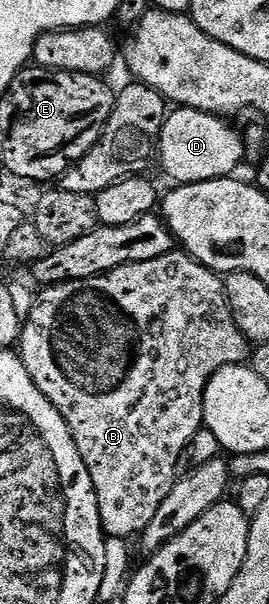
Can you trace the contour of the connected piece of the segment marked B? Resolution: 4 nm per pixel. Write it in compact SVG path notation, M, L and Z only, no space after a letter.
M172 252L165 256L157 256L157 260L141 260L133 264L118 266L108 274L98 274L85 280L62 282L56 286L48 286L34 299L31 315L22 323L21 333L17 341L17 353L22 358L29 376L33 376L33 384L41 388L44 396L61 412L71 435L75 438L77 452L81 452L81 460L85 460L85 468L89 468L89 476L93 480L93 488L99 505L98 525L107 538L122 538L142 535L143 529L153 520L161 500L171 491L171 485L177 481L179 457L183 454L185 444L193 440L203 425L203 397L209 380L221 368L246 363L249 358L249 343L246 336L237 328L231 315L231 309L225 296L224 279L202 266L196 258L186 252Z

